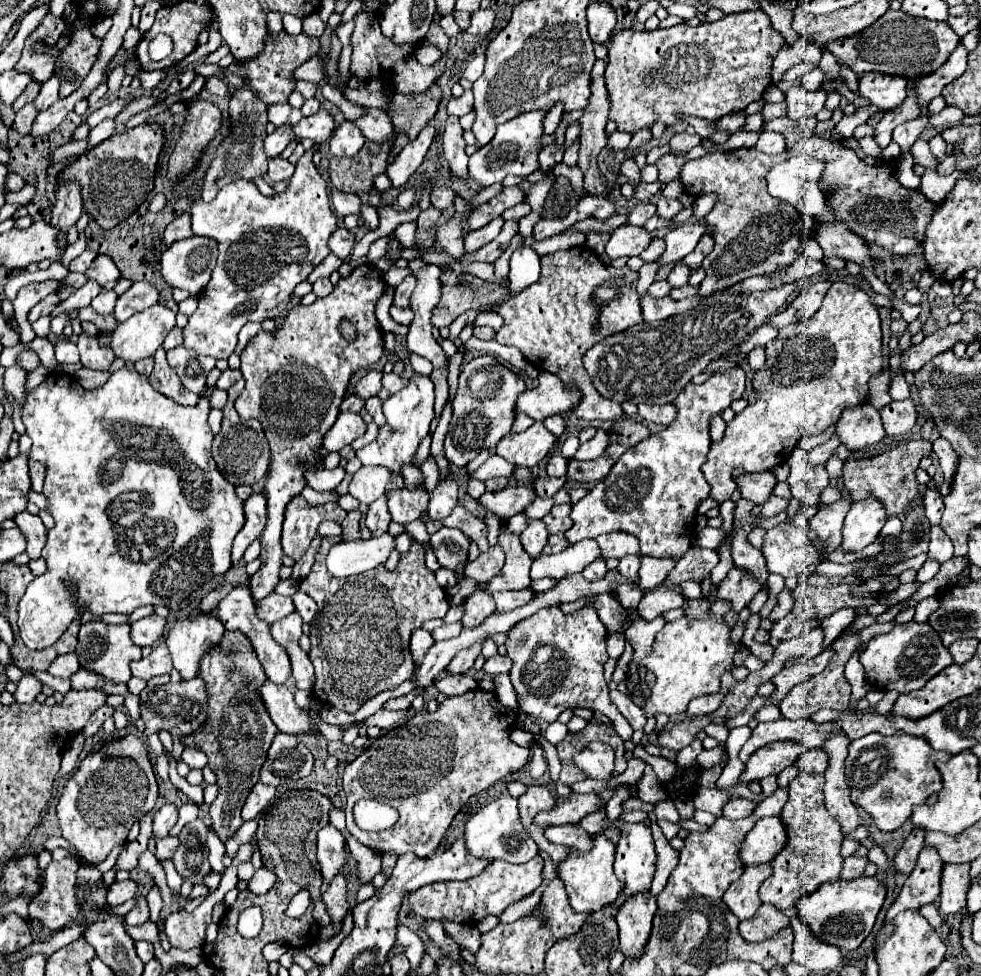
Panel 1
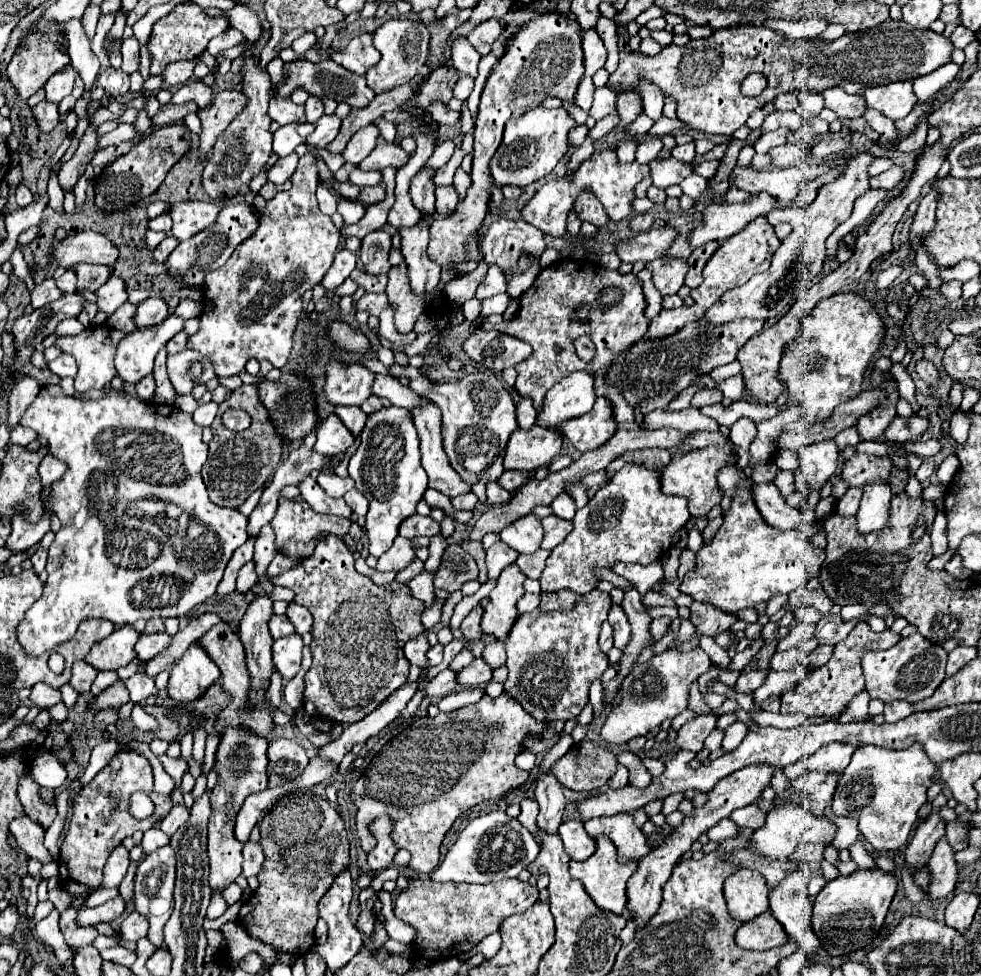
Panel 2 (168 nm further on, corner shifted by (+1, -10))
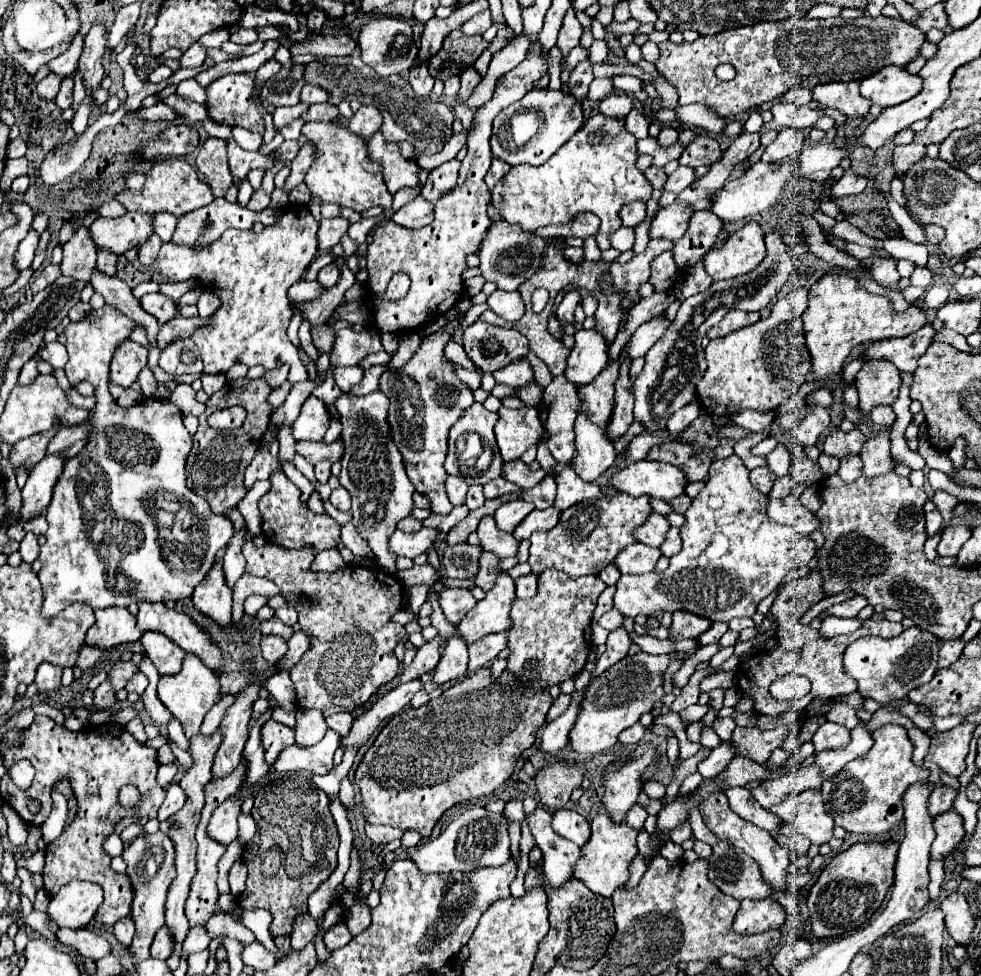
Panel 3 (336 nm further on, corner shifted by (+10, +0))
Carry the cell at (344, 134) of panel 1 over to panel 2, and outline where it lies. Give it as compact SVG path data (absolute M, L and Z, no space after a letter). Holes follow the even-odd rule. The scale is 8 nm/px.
M366 125L366 127L358 129L342 151L342 157L346 159L346 163L358 165L374 149L378 135L380 135L380 131L376 125Z

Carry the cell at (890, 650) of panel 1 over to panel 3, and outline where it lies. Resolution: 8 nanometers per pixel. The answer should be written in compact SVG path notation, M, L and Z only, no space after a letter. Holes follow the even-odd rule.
M909 627L893 639L881 637L863 637L851 643L843 655L843 671L857 679L859 693L865 699L879 703L891 703L905 699L907 693L919 685L925 685L933 679L937 671L937 653L941 641L929 631L919 627Z

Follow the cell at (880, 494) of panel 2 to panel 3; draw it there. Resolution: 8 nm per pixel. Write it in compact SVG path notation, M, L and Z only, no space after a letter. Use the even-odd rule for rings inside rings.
M889 429L877 431L873 437L869 437L861 449L861 459L863 459L863 477L873 479L881 473L891 471L893 461L889 453Z

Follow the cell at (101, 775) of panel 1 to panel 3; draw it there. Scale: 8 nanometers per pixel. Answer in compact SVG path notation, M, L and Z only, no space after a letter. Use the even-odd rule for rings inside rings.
M35 715L35 721L29 729L23 731L19 737L19 745L15 747L1 747L3 765L9 769L19 759L29 759L35 767L35 779L27 791L21 791L7 775L1 779L1 797L7 805L11 805L19 817L29 825L41 825L52 810L51 792L53 786L62 779L67 779L71 785L71 791L77 799L77 817L73 823L47 846L45 851L45 865L43 868L44 888L49 895L57 893L61 885L65 885L69 879L87 879L103 889L103 903L99 905L95 913L95 921L113 927L119 919L129 917L131 901L133 901L133 885L127 873L117 873L111 869L111 857L103 849L103 841L115 831L115 823L119 823L125 817L135 815L141 811L143 817L153 819L157 815L157 809L163 803L165 791L155 781L157 775L157 751L141 745L135 741L135 737L119 723L105 723L97 727L85 727L83 731L69 731L63 725L57 725L47 715ZM123 785L135 785L141 793L139 805L133 809L125 809L119 803L119 789ZM35 799L41 803L39 813L31 813L27 807L27 801Z

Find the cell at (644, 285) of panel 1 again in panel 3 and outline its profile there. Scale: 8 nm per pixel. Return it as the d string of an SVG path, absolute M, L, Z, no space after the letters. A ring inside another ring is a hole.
M619 227L617 231L611 233L611 247L617 249L617 251L627 251L633 247L633 241L635 241L635 233L631 227Z

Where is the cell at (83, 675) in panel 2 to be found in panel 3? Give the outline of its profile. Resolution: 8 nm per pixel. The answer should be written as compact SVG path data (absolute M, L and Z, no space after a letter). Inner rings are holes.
M85 645L85 647L81 649L79 657L77 657L77 667L81 667L83 671L89 669L89 667L93 667L93 665L97 663L97 659L101 657L101 653L103 653L103 649L93 647L93 645Z

